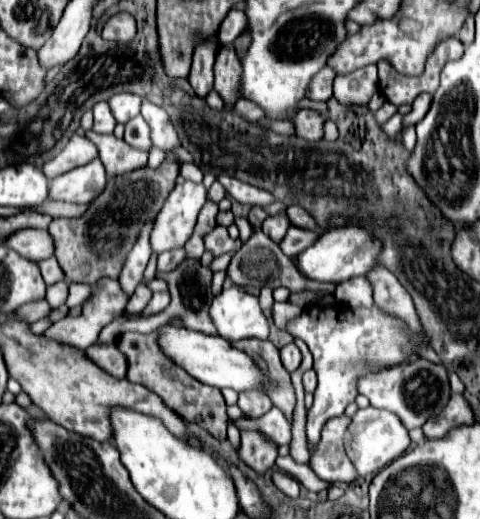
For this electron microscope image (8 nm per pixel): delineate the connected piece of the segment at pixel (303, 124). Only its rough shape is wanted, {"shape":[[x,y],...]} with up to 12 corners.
{"shape":[[312,111],[292,117],[296,137],[322,139],[324,119]]}

